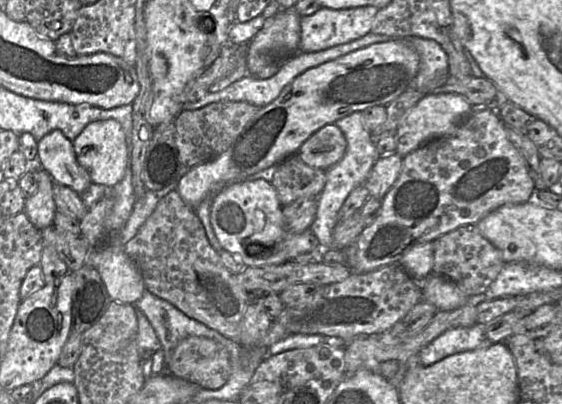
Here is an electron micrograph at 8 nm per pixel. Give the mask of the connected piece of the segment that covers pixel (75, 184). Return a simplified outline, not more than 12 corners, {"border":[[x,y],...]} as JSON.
{"border":[[60,130],[37,143],[54,182],[79,195],[92,184]]}

